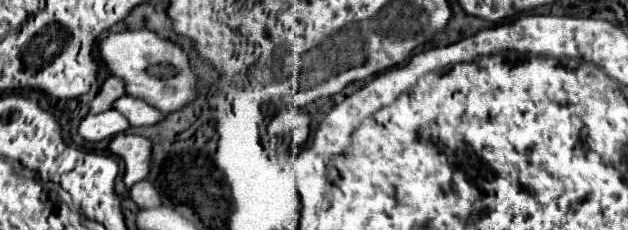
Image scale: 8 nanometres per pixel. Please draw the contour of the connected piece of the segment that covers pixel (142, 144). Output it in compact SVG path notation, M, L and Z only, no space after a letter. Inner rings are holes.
M119 134L109 142L109 150L125 162L125 184L133 186L145 180L151 172L153 142L143 136Z

